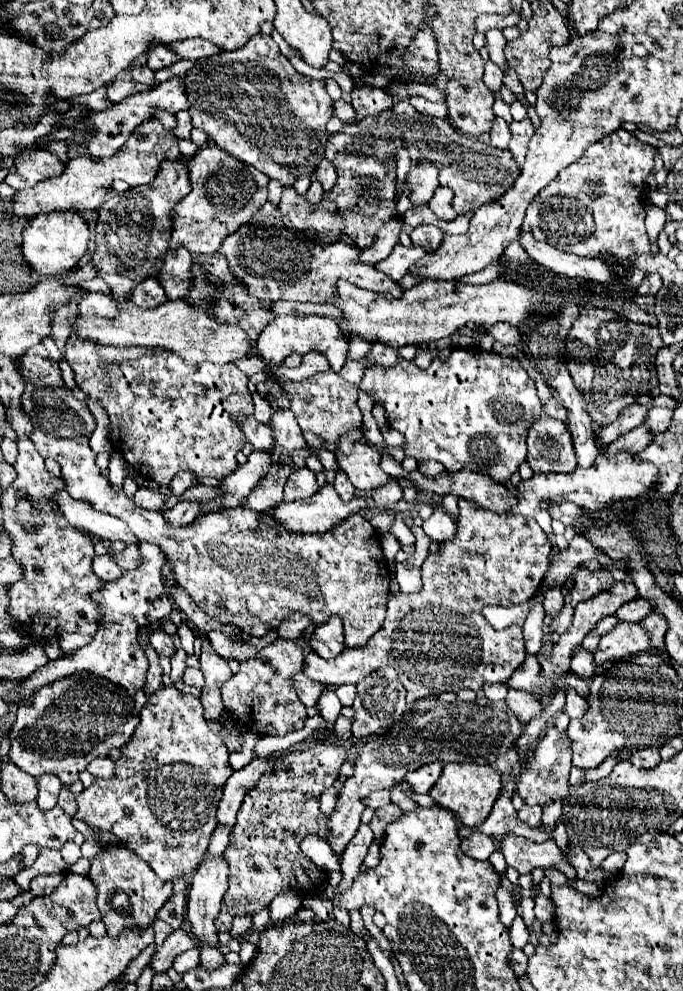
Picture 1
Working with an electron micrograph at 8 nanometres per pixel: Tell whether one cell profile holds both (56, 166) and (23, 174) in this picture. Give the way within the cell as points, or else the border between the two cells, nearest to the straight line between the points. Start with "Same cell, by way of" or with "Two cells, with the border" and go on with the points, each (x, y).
Same cell, by way of (25, 171)

